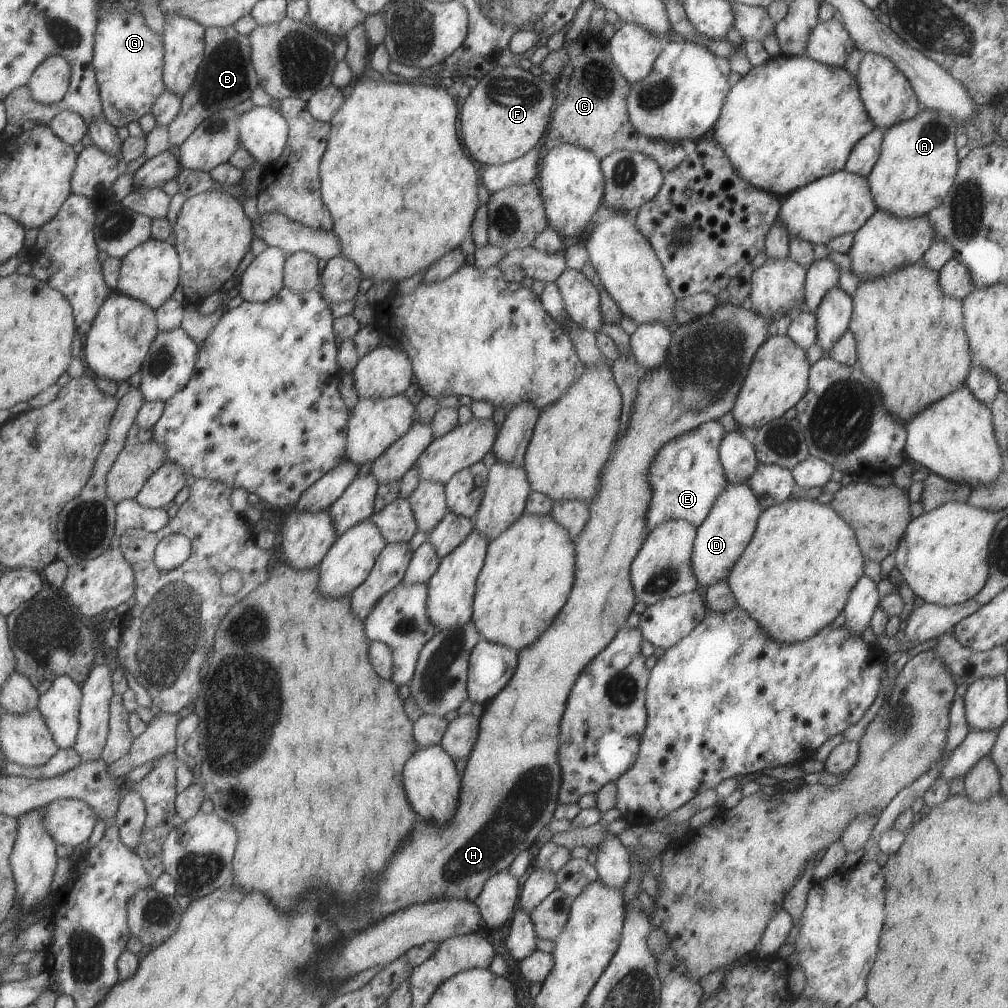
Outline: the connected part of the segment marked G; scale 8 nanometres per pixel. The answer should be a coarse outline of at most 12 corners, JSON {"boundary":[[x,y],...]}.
{"boundary":[[116,7],[94,30],[102,116],[125,127],[166,90],[162,37]]}

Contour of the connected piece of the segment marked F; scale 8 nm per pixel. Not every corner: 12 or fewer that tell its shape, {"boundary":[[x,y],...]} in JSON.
{"boundary":[[519,68],[484,74],[461,104],[473,160],[539,145],[554,88]]}

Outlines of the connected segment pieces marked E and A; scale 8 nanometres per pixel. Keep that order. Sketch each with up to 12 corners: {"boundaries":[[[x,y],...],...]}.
{"boundaries":[[[715,419],[659,448],[647,469],[645,532],[695,528],[728,485]],[[921,108],[881,129],[866,176],[877,209],[910,219],[940,205],[959,130]]]}

